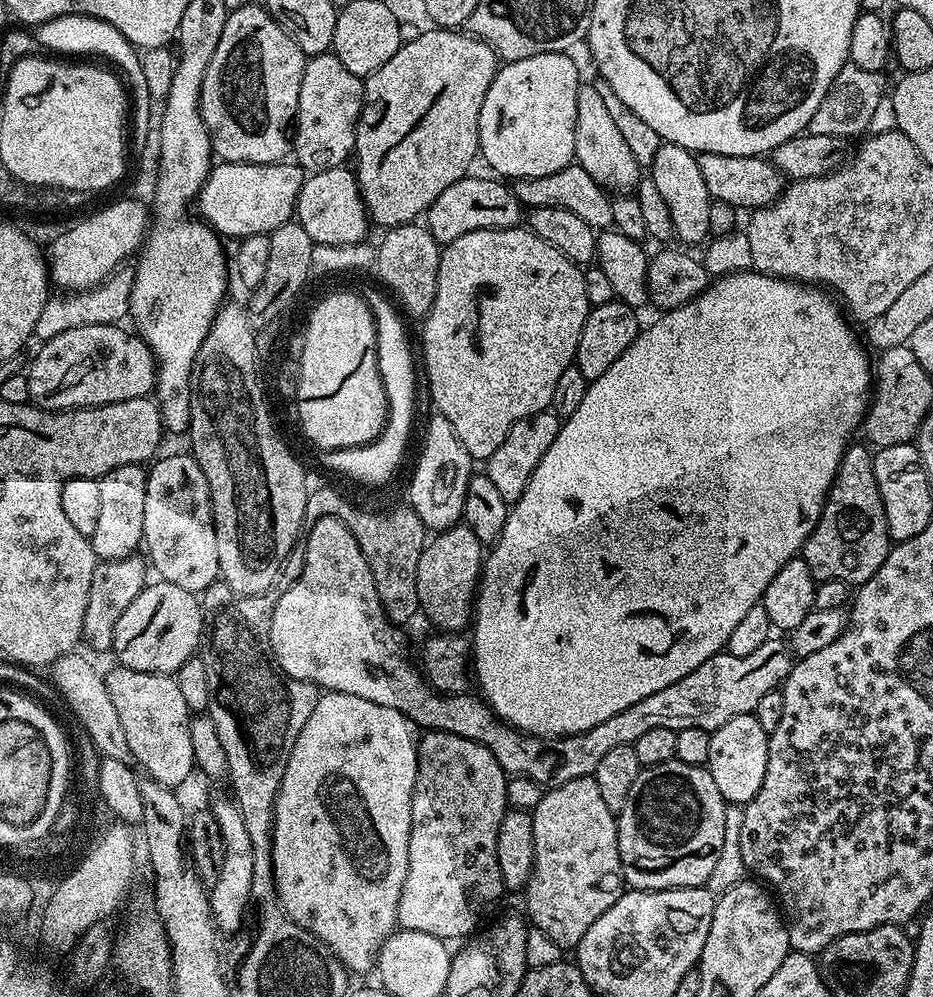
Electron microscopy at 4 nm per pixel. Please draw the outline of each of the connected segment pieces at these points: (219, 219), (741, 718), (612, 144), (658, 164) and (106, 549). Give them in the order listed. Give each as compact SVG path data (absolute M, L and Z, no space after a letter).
M220 162L209 172L198 197L198 208L205 223L221 237L243 238L254 234L270 234L278 226L289 223L296 210L296 199L306 173L295 162L279 164L230 164Z
M751 712L738 714L738 718L730 718L726 726L711 733L710 754L706 767L718 790L722 790L722 798L729 805L749 804L758 794L762 778L766 778L769 735L769 732L762 730L762 726L758 726L758 718Z
M592 82L581 83L578 90L574 150L575 163L580 164L582 170L586 170L586 174L590 174L590 178L594 178L594 182L598 182L605 190L632 190L642 179L642 165L634 158L634 154L630 154L626 141L618 131L616 123L610 119L608 109Z
M661 143L658 154L654 154L654 162L650 166L650 179L658 186L658 194L662 194L666 206L670 206L670 218L674 222L675 239L681 245L703 245L709 239L710 210L714 203L712 195L706 190L706 181L702 179L702 170L698 170L697 153L689 152L687 148Z
M139 464L118 466L99 477L102 486L102 514L98 518L98 530L94 530L90 539L100 560L121 560L133 555L141 547L144 539L142 518L146 514L147 481L148 473Z

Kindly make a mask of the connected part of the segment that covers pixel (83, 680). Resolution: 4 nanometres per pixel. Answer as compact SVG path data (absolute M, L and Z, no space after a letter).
M71 652L56 659L55 663L50 666L51 683L61 697L64 696L65 702L82 724L83 733L91 739L99 755L105 759L134 766L136 759L129 750L126 732L122 727L122 722L119 721L118 710L115 709L114 702L110 699L109 691L106 690L104 676L88 659L78 653Z

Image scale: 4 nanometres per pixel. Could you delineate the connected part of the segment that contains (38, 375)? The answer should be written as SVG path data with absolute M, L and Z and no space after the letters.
M120 324L78 326L74 330L66 330L54 338L43 341L32 360L32 365L26 368L31 403L37 408L67 410L97 408L103 404L126 402L130 398L147 397L156 387L156 358L145 340L125 328Z

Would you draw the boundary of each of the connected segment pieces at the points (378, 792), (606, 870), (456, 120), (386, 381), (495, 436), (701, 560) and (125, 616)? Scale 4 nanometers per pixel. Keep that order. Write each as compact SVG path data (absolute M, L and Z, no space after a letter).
M325 691L314 706L314 710L310 710L310 718L306 718L306 726L302 726L294 742L294 750L290 750L290 758L286 762L280 788L276 791L272 819L272 873L276 894L280 898L280 908L298 926L315 934L352 974L371 973L382 942L398 928L396 922L398 898L402 898L402 882L406 882L410 854L410 826L412 825L410 806L418 772L420 737L421 733L416 724L410 718L406 718L406 714L398 710L390 710L390 706L378 706L378 702L366 702L366 698L354 698L354 694Z
M595 775L547 789L530 813L534 852L532 874L526 885L526 916L560 949L572 950L626 888L618 854L616 816L602 799Z
M429 27L429 32L416 36L413 40L405 39L400 48L386 62L386 66L378 69L373 76L364 80L364 106L360 110L360 120L356 124L356 147L354 149L354 171L356 180L360 184L360 193L364 199L364 207L373 225L381 224L381 229L397 228L400 224L411 224L417 218L427 213L428 207L446 190L446 186L454 186L464 176L469 175L471 166L478 160L480 151L480 115L482 114L482 102L486 102L486 90L490 90L490 82L494 82L498 71L498 57L496 52L485 40L479 40L476 36L464 30L450 28Z
M372 296L370 300L370 311L376 321L376 361L388 399L388 419L384 421L384 429L379 436L369 444L359 444L356 448L341 448L336 455L330 455L327 459L329 473L341 472L360 484L391 482L392 475L399 470L400 463L404 460L404 451L407 450L408 439L412 436L412 423L416 420L418 364L417 361L416 364L412 361L412 348L408 345L408 332L400 321L401 313L394 307L393 301L388 300L383 300L380 296Z
M517 226L515 228L495 228L494 230L474 230L470 234L462 234L462 238L454 238L454 242L443 245L440 254L440 265L438 266L438 290L434 302L430 306L428 315L423 317L424 324L424 364L422 360L422 372L428 375L428 392L432 395L432 404L436 407L435 411L439 415L444 416L450 426L454 426L454 434L458 434L458 442L462 442L462 446L467 450L468 455L476 462L487 462L490 454L494 454L494 450L498 450L498 446L502 446L502 442L506 438L506 434L510 434L510 430L514 426L514 422L518 422L527 416L533 416L539 412L545 411L551 405L554 398L554 386L557 385L558 378L562 372L574 364L576 359L576 351L578 350L578 338L582 338L582 326L586 322L590 311L590 305L586 298L586 282L581 265L576 264L570 258L566 258L566 254L562 254L554 246L550 246L550 242L542 242L542 238L538 238L532 232L529 232L527 227Z
M747 270L734 272L713 279L705 292L698 294L690 302L686 302L677 308L669 308L663 313L661 320L656 320L652 325L641 327L640 333L630 342L630 346L602 374L602 378L591 381L586 396L579 403L578 410L565 419L558 430L558 438L550 442L550 450L542 454L534 474L530 474L530 482L526 490L509 507L508 517L502 526L502 534L495 544L487 549L482 560L480 583L476 589L476 602L474 605L474 619L470 624L470 668L474 673L474 684L481 688L482 699L492 710L492 715L497 720L514 728L518 732L526 732L530 736L542 736L545 738L563 738L573 736L579 732L590 730L594 726L602 726L606 718L614 718L614 714L622 714L634 702L642 702L642 698L650 698L650 694L658 694L658 690L666 690L666 686L674 686L678 678L686 678L702 662L706 662L711 656L725 651L728 647L730 633L738 627L738 621L750 611L750 606L761 603L764 598L766 586L770 586L770 578L786 566L788 560L793 559L803 549L806 538L814 530L818 518L824 509L824 503L828 497L830 486L836 477L838 466L842 462L842 454L850 441L853 439L852 431L859 429L864 423L864 414L868 411L872 389L874 387L874 364L862 343L861 337L852 333L853 325L846 315L845 309L838 303L835 295L829 294L823 287L811 284L802 284L799 280L784 280L780 276L767 276L764 272Z
M161 580L145 585L137 598L130 602L130 606L122 612L114 630L114 642L112 643L112 654L121 667L130 670L139 670L142 673L162 673L164 675L175 675L175 673L197 653L197 646L203 639L203 607L199 597L182 586L174 583L166 583Z

